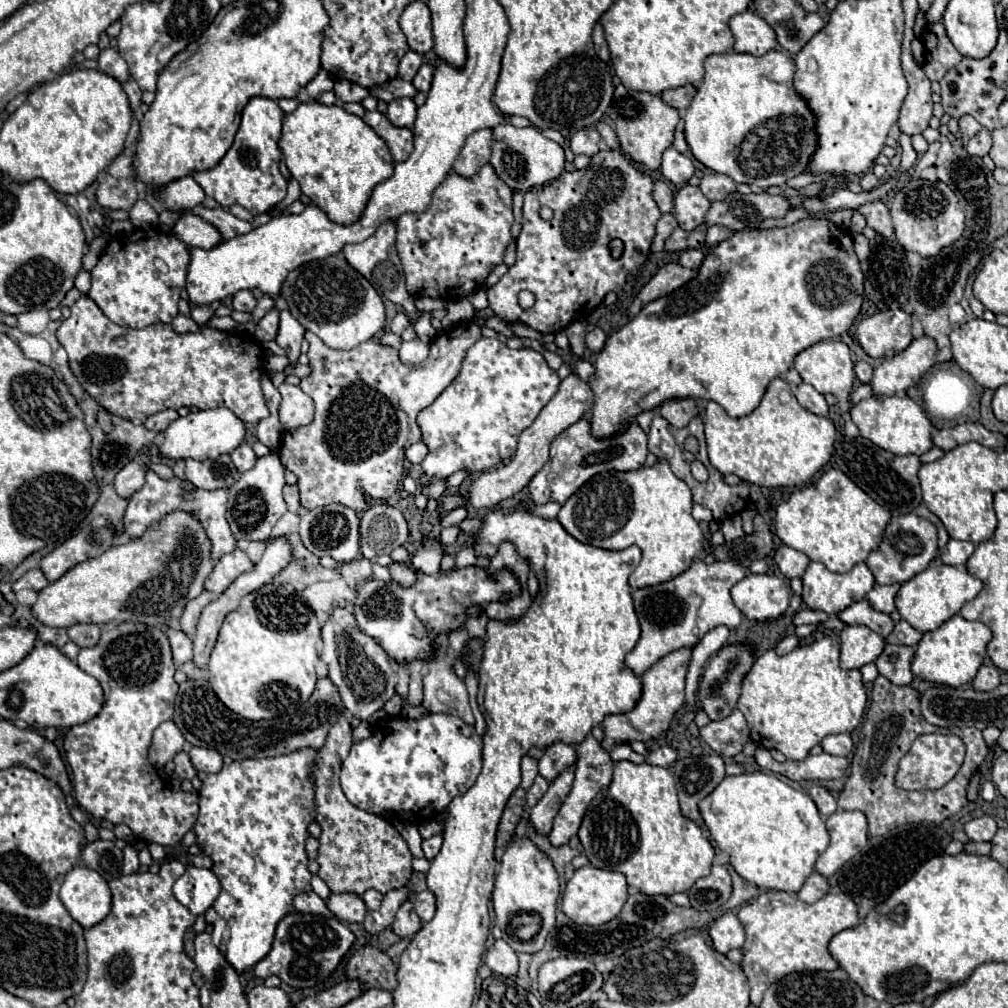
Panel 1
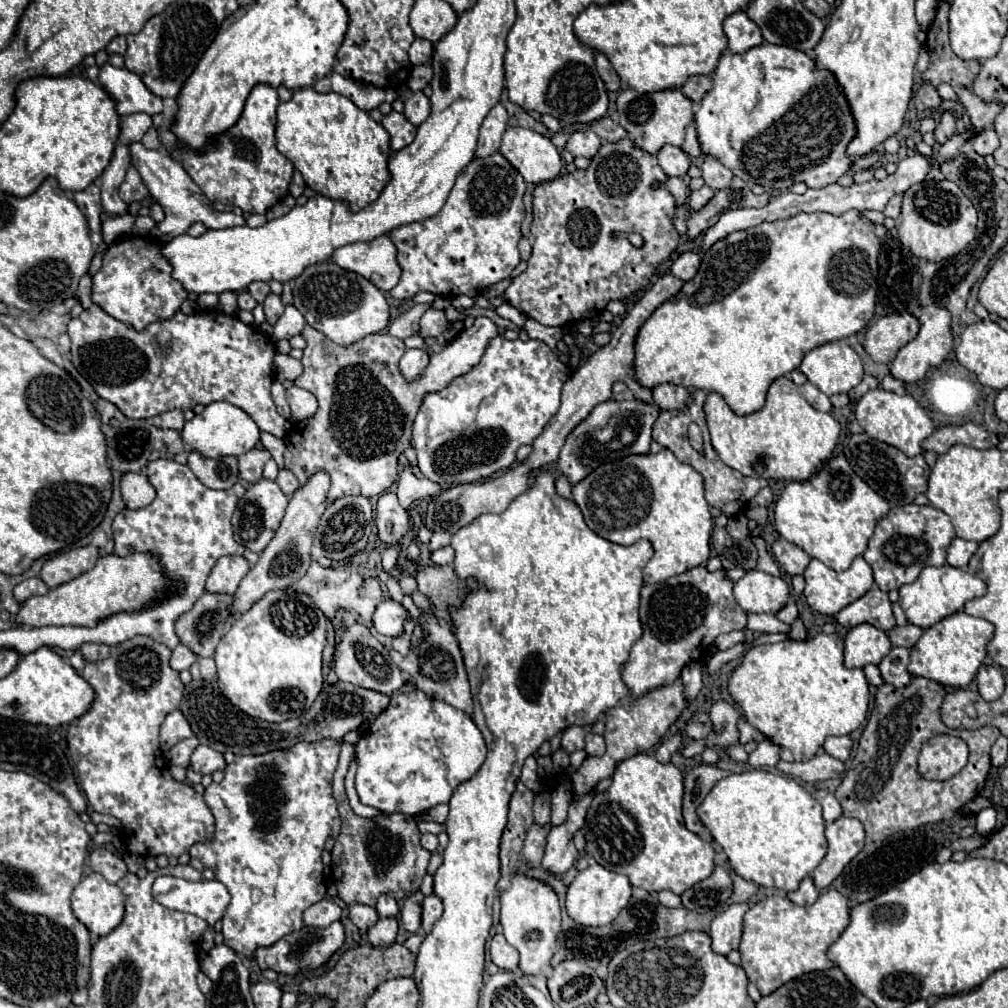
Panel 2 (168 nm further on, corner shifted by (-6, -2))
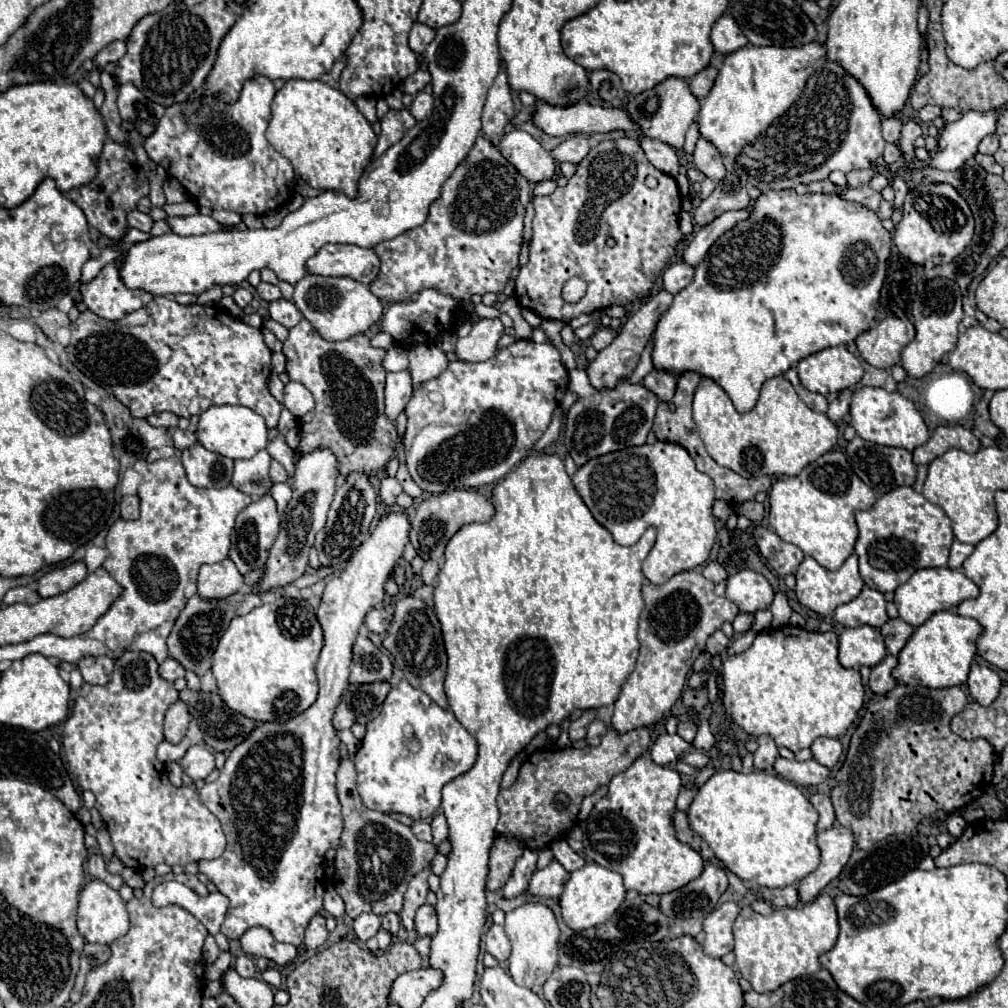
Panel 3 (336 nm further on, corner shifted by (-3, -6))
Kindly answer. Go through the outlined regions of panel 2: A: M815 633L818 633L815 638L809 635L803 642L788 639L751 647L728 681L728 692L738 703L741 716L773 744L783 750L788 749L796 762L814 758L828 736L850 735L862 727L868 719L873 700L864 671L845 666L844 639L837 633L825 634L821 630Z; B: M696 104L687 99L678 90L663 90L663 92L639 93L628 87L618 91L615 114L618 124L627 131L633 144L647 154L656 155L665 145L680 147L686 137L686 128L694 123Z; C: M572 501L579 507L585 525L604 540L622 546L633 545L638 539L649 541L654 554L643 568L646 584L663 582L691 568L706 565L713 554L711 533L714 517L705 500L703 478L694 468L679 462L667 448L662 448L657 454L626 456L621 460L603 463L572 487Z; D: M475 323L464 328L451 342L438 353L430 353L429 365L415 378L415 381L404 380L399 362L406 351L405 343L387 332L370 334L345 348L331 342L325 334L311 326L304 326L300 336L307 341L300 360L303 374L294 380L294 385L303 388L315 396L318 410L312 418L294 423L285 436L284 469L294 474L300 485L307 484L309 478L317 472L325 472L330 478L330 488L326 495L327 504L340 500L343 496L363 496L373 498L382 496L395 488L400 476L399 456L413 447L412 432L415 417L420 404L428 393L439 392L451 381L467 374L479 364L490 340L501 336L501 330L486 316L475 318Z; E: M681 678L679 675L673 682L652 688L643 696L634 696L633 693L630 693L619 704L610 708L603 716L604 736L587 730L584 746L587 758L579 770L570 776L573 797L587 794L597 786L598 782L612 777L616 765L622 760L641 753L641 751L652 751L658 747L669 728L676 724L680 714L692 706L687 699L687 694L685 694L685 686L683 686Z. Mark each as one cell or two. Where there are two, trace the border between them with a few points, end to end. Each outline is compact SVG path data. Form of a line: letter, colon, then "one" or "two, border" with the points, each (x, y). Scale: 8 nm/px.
A: one
B: one
C: one
D: one
E: two, border (604, 736), (605, 749), (602, 754), (587, 756)

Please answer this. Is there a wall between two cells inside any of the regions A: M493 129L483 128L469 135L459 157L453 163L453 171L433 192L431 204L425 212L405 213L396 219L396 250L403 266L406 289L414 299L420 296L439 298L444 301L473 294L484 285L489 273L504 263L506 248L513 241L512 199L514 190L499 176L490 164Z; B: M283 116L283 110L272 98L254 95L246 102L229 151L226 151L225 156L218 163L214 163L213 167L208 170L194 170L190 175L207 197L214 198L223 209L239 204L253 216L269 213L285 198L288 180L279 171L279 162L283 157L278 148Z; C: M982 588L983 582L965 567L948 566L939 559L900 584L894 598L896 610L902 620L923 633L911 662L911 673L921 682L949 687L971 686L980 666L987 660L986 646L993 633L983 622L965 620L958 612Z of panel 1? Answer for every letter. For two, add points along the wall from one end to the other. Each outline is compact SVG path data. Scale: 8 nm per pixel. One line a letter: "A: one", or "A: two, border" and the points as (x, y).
A: two, border (489, 163), (486, 162), (469, 177), (453, 171)
B: one
C: two, border (957, 614), (955, 613), (943, 621), (935, 629), (923, 633)

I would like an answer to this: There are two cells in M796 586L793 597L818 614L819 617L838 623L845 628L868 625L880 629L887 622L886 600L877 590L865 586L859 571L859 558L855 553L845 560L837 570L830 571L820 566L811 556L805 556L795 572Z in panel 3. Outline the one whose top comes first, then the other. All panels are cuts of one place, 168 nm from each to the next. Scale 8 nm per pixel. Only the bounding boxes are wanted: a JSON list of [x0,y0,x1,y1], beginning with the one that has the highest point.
[[792,553,865,619],[831,585,889,629]]

